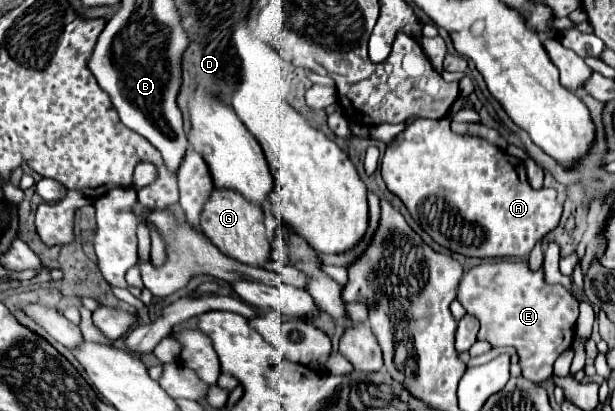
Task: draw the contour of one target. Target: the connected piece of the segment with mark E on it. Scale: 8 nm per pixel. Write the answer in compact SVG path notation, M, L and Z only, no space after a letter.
M508 259L490 260L470 268L458 286L458 300L466 308L468 314L480 320L478 340L486 340L492 346L516 346L522 366L522 376L532 382L542 382L552 376L554 360L570 348L574 338L574 324L578 318L578 300L560 284L546 284L542 270L530 272L528 262L524 260L512 261Z

